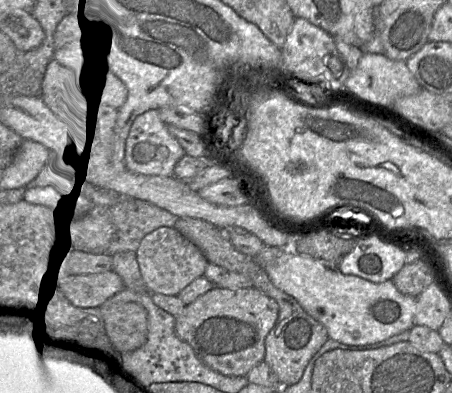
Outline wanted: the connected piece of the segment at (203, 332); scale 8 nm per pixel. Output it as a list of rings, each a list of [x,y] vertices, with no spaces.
[[[213,286],[175,317],[175,335],[190,345],[203,364],[226,376],[247,376],[264,360],[265,339],[278,319],[277,302],[260,290]]]

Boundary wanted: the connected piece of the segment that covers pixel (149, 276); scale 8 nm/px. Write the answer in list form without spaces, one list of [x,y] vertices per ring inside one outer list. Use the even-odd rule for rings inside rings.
[[[159,227],[139,242],[135,257],[143,280],[142,290],[152,294],[176,295],[196,278],[203,276],[207,259],[175,228]]]

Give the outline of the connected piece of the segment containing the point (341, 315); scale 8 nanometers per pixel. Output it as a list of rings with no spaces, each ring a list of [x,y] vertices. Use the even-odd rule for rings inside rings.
[[[284,252],[263,267],[275,287],[293,297],[310,316],[326,327],[330,339],[340,343],[355,346],[373,344],[414,325],[416,297],[401,293],[391,279],[374,283],[343,274],[338,263],[297,252]]]

